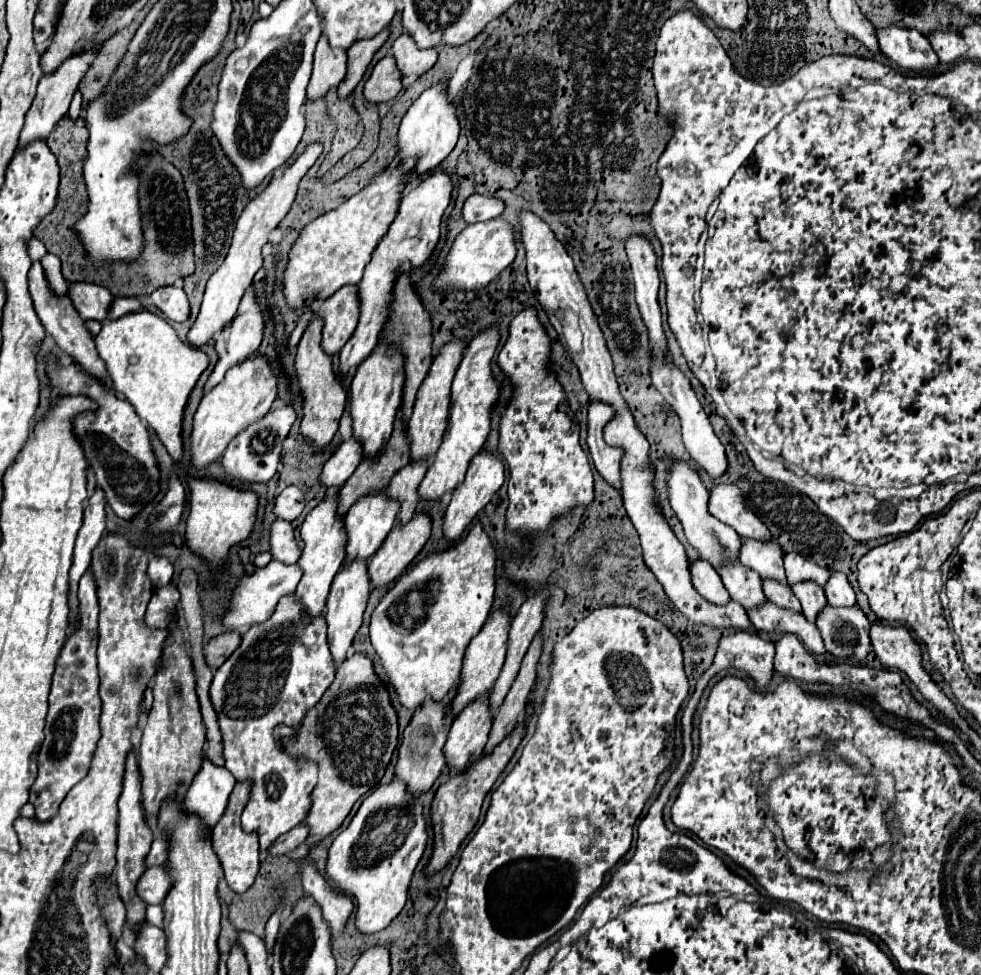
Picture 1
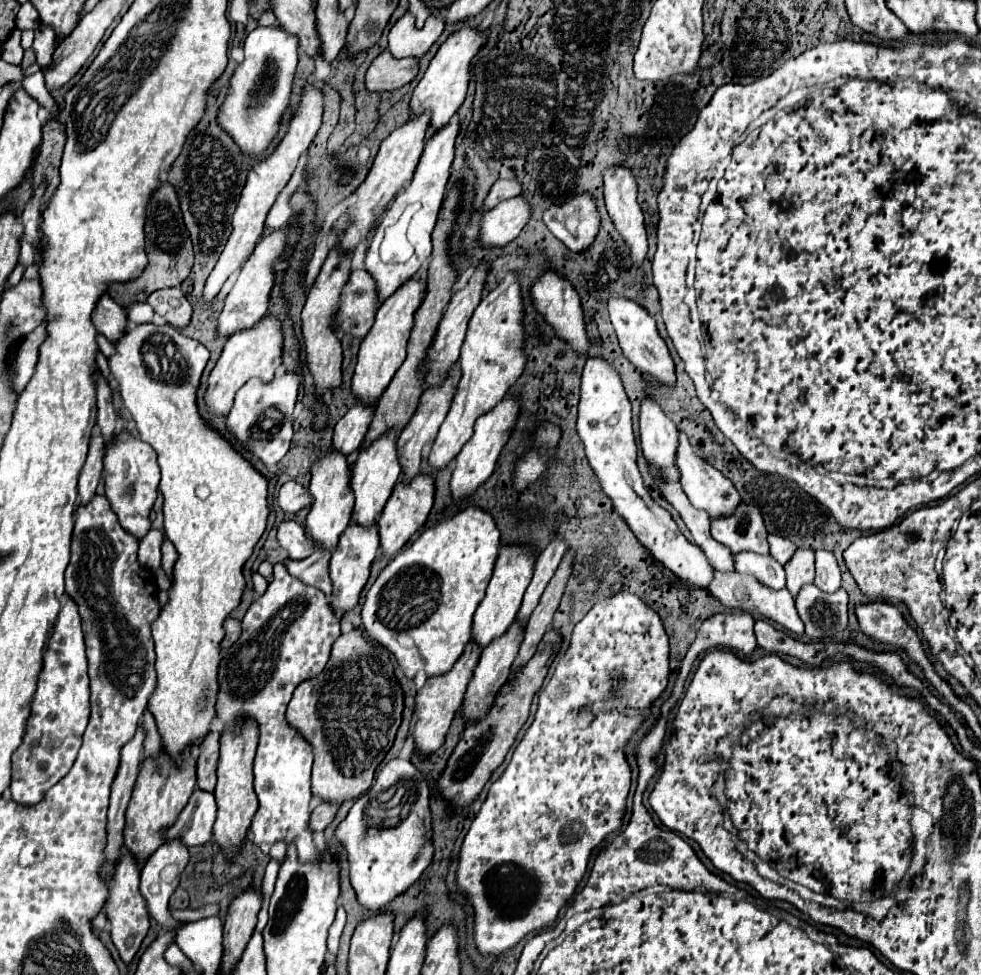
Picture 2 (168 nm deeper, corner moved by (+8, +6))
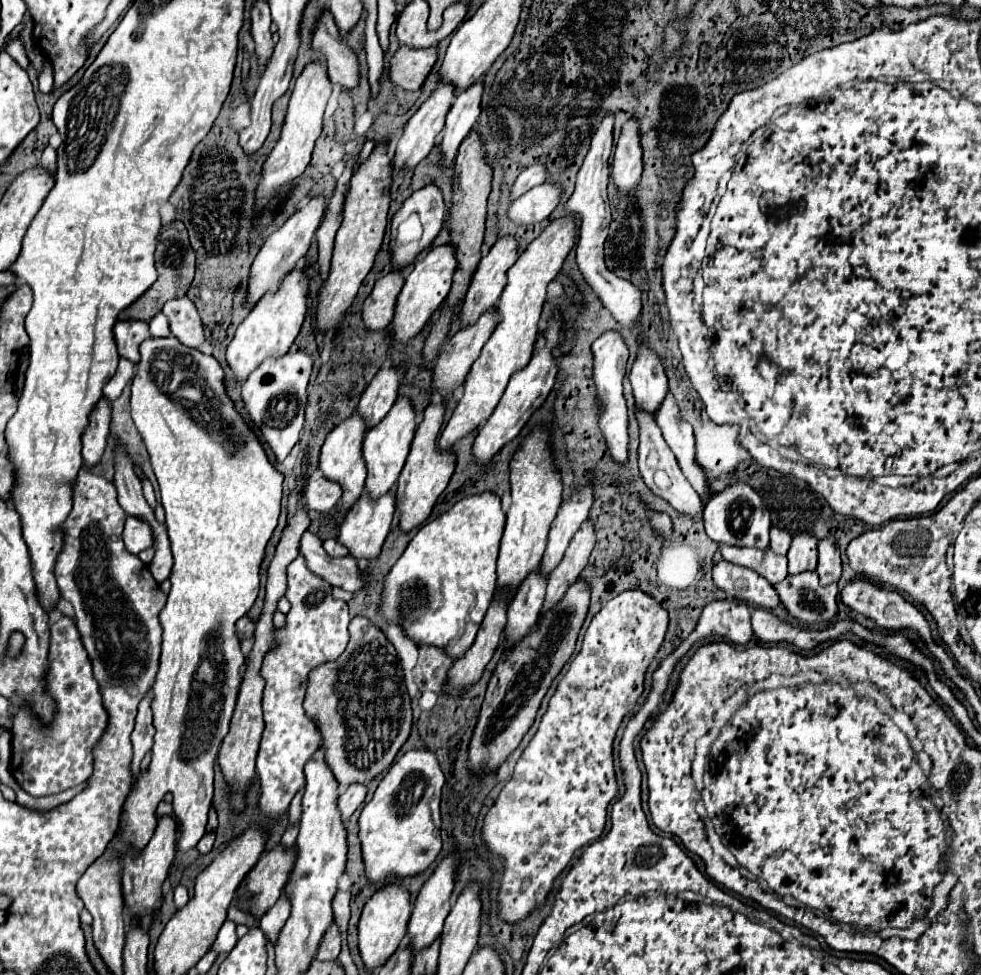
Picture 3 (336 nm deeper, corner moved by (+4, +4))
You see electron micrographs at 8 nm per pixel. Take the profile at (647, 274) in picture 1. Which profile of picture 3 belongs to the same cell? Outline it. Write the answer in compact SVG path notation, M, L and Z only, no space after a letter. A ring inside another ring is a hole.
M633 117L623 125L623 131L617 141L617 149L615 149L613 171L611 171L613 183L623 193L635 191L635 187L641 179L641 171L643 171L641 157L643 157L643 149L641 149L641 141L639 141L639 123Z

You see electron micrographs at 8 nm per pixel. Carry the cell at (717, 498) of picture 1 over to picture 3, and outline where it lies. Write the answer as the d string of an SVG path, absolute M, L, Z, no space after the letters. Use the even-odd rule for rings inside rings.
M667 391L663 403L655 411L655 421L659 423L667 445L675 453L683 475L689 479L693 489L703 497L707 493L707 479L705 479L705 471L695 463L693 429L687 421L681 419L679 407L677 407L671 391Z

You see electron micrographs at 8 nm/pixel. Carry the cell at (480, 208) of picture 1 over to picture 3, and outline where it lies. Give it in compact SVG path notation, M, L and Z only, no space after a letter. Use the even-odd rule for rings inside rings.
M537 163L537 165L527 167L527 169L517 177L517 181L515 181L513 189L511 189L511 199L517 199L519 195L527 193L531 187L541 185L541 183L545 183L545 181L547 181L547 167L545 167L545 165Z

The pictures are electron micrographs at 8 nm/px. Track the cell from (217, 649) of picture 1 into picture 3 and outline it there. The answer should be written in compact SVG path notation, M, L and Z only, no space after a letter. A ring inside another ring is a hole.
M245 615L237 621L237 633L239 633L239 639L245 643L249 639L253 639L253 633L255 633L255 623Z

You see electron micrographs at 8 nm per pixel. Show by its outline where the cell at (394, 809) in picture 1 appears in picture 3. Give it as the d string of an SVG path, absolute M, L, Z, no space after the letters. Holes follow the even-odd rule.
M429 749L407 751L391 765L359 817L359 839L369 881L385 883L391 875L417 875L435 861L441 851L439 801L443 783L445 775Z

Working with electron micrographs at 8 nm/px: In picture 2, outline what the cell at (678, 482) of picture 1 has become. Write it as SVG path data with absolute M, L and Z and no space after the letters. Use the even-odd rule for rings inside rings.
M645 399L641 405L641 449L649 465L659 469L659 477L667 477L667 481L679 481L679 467L675 467L675 449L679 441L679 429L675 423L661 411L661 407L653 399Z

